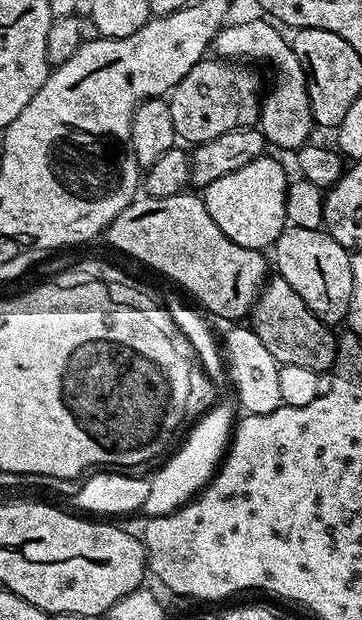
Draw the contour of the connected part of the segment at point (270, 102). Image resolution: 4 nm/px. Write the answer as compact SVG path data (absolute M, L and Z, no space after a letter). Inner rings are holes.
M266 17L251 18L248 22L235 22L224 25L216 36L213 50L223 60L251 60L256 58L259 62L271 62L275 69L275 87L266 91L261 102L259 122L264 138L272 147L280 146L283 150L298 151L300 146L308 145L311 130L316 129L313 112L309 104L309 88L305 80L305 72L301 68L301 60L293 52L290 41L285 37L284 31L274 21Z

